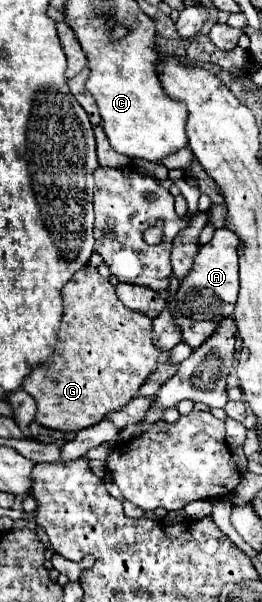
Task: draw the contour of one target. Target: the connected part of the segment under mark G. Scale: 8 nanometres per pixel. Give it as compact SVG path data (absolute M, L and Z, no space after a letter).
M84 266L78 270L62 288L64 298L64 316L58 332L58 342L52 358L44 364L36 366L26 378L22 388L34 396L38 404L36 422L54 428L54 430L82 430L98 424L108 412L122 408L128 400L132 400L142 388L144 380L152 372L156 372L160 348L152 344L152 318L142 312L132 312L120 304L114 286L110 280L98 274L98 268Z

